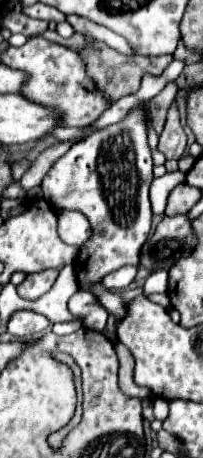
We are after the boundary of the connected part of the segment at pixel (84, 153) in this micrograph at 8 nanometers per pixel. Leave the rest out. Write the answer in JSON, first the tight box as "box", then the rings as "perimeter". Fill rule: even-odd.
{"box":[42,107,152,289],"perimeter":[[[138,107],[122,121],[94,131],[78,141],[42,181],[44,199],[52,207],[82,211],[92,227],[92,237],[80,247],[74,271],[78,285],[90,289],[108,273],[124,265],[138,265],[140,249],[152,227],[148,187],[152,181],[152,155],[148,147],[148,117]]]}

